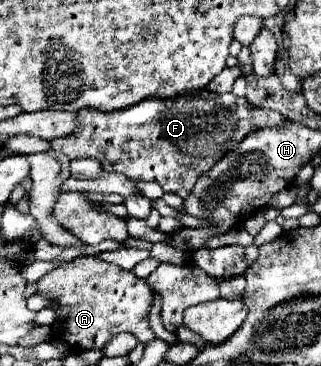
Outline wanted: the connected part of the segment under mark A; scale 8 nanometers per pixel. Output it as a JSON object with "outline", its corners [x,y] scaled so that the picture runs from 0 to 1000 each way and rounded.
{"outline":[[[296,697],[234,702],[215,719],[184,719],[159,746],[121,762],[115,801],[153,811],[146,839],[178,855],[165,921],[184,926],[190,904],[190,926],[221,948],[315,954],[352,915],[377,904],[414,910],[439,937],[483,921],[458,872],[477,822],[477,795],[464,779],[445,762],[427,762],[414,740],[327,719]]]}

